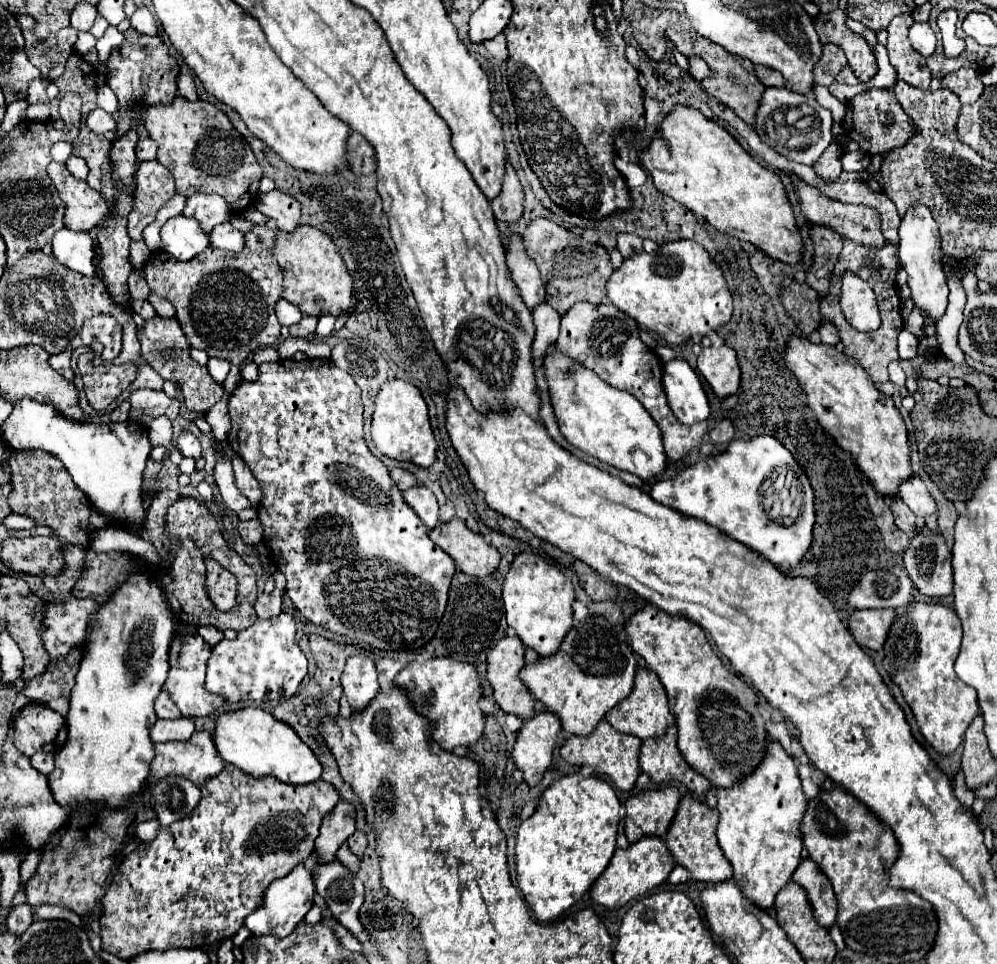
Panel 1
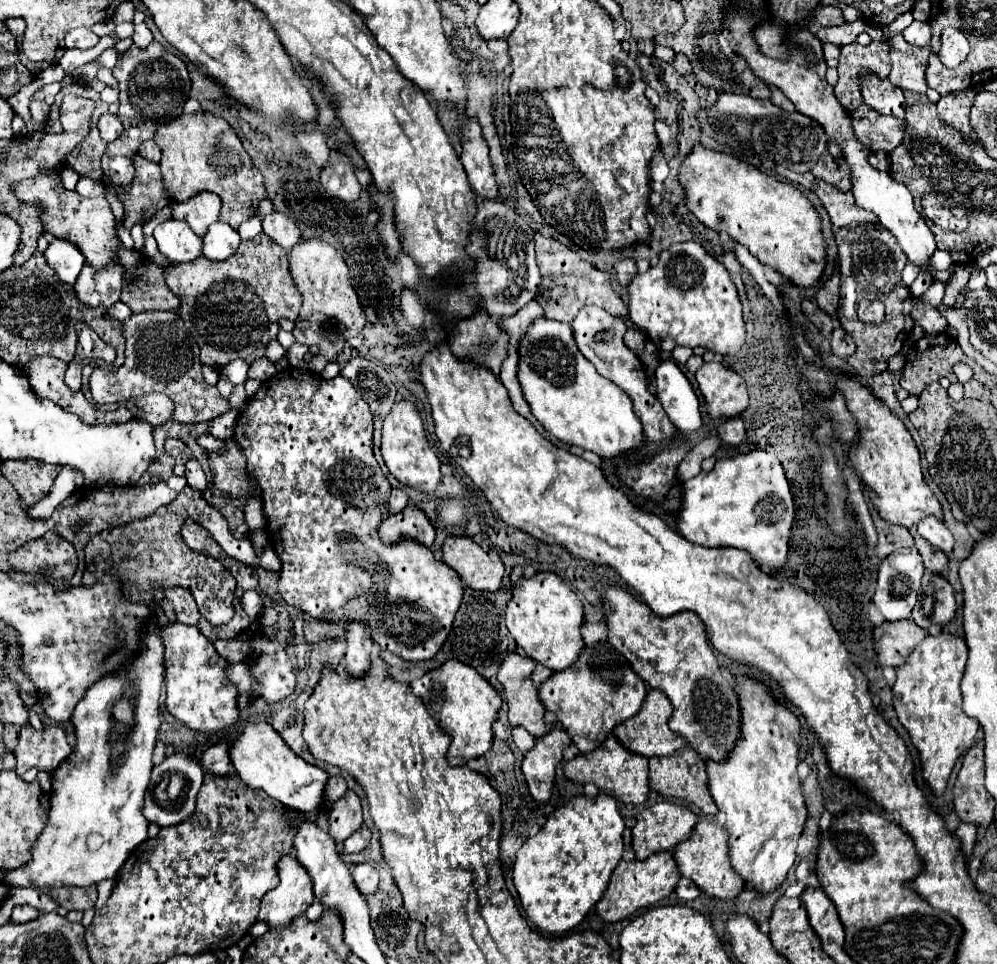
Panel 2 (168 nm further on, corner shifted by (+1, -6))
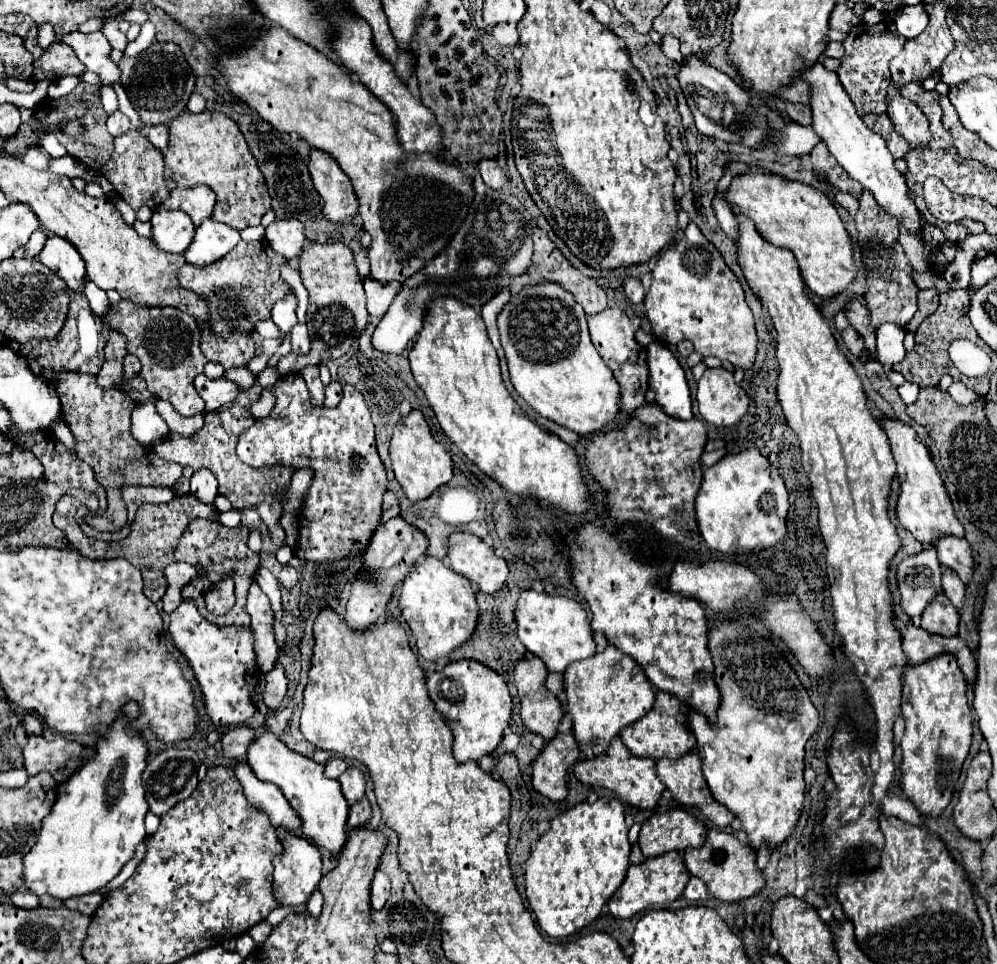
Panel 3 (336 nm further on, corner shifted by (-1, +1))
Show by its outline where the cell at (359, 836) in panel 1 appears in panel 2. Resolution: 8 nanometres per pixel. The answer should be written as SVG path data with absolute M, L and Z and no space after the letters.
M363 824L355 834L351 834L351 836L343 842L343 850L345 850L345 854L361 852L363 848L369 846L369 838L371 838L371 830L369 830L367 824Z

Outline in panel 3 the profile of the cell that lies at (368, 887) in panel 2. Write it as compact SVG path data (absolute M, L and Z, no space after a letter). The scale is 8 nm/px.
M375 871L373 883L371 883L371 907L373 909L381 909L389 897L391 885L389 885L389 877L383 871Z

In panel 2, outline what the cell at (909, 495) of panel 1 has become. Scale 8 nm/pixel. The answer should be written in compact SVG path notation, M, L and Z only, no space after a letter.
M933 516L925 518L925 520L917 526L917 532L919 532L919 536L921 536L923 540L927 540L933 548L937 548L937 550L941 550L941 552L945 552L945 554L951 554L951 552L953 552L953 536L951 536L949 528L947 528L943 522L939 522L937 518L933 518Z

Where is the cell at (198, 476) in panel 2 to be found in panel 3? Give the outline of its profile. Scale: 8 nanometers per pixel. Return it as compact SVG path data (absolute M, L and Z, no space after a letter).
M199 469L191 477L191 493L203 503L213 503L217 495L217 481L209 469Z

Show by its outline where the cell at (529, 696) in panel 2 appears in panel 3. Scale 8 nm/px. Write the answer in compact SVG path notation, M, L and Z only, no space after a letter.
M523 657L515 663L513 677L519 697L529 699L529 703L521 703L523 725L549 741L557 733L563 709L559 699L545 687L547 667L539 661L539 657Z

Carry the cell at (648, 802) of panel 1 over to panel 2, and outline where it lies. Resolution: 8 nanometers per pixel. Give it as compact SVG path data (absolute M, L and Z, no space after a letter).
M659 802L637 814L637 824L633 826L633 850L637 860L649 858L649 854L671 850L677 842L691 836L697 824L697 814L687 806Z

